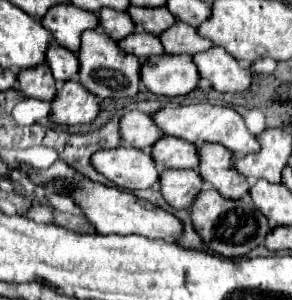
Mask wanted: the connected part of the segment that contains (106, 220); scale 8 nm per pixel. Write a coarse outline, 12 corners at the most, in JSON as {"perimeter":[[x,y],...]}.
{"perimeter":[[56,160],[20,162],[32,184],[66,182],[68,196],[100,234],[168,240],[174,214],[80,176]]}

